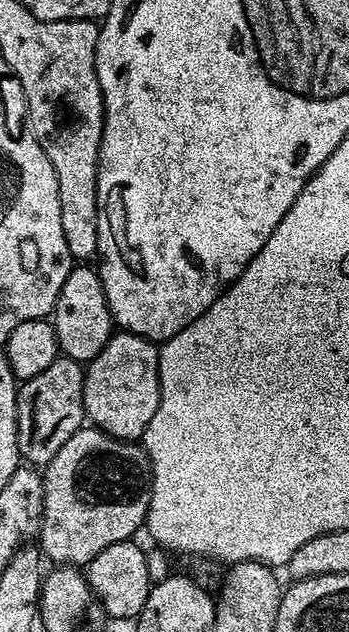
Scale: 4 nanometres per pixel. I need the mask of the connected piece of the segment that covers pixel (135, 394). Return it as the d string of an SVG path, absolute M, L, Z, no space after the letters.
M126 331L112 332L110 339L92 361L86 362L83 374L83 411L94 428L105 431L122 441L138 442L147 430L153 411L159 402L159 345L141 335Z

